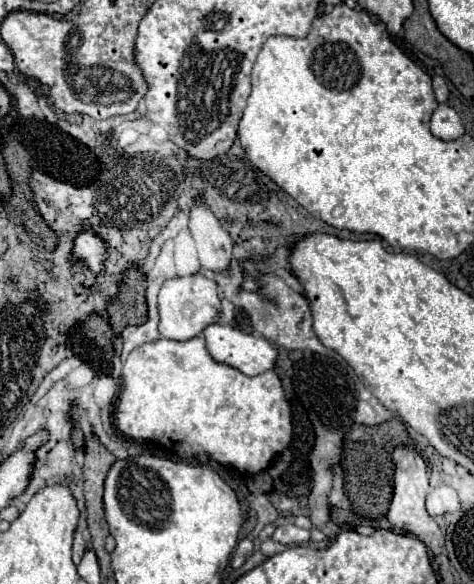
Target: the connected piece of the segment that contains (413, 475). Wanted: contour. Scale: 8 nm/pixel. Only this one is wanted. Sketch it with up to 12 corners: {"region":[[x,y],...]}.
{"region":[[393,449],[393,531],[415,535],[439,555],[443,533],[425,511],[427,463]]}

